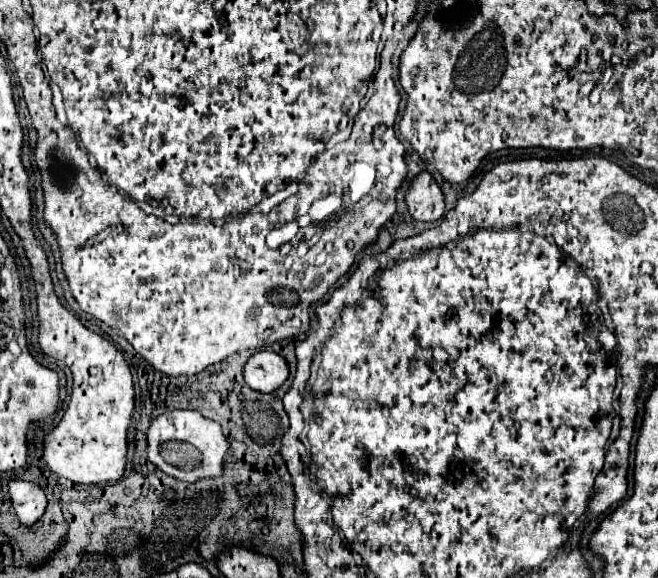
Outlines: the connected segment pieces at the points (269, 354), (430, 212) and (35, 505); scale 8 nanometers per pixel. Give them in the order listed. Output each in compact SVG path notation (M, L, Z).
M258 351L246 361L242 375L250 389L272 393L288 379L288 363L274 351Z
M420 171L404 195L416 221L438 221L444 215L444 195L428 171Z
M12 479L8 483L8 495L22 525L34 525L42 517L46 509L46 495L38 485Z

